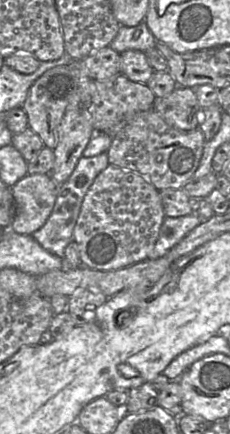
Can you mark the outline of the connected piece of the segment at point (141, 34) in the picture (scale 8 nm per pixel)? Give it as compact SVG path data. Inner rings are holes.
M145 22L132 27L119 26L118 33L109 44L109 47L119 54L126 50L146 52L156 46L156 40Z

